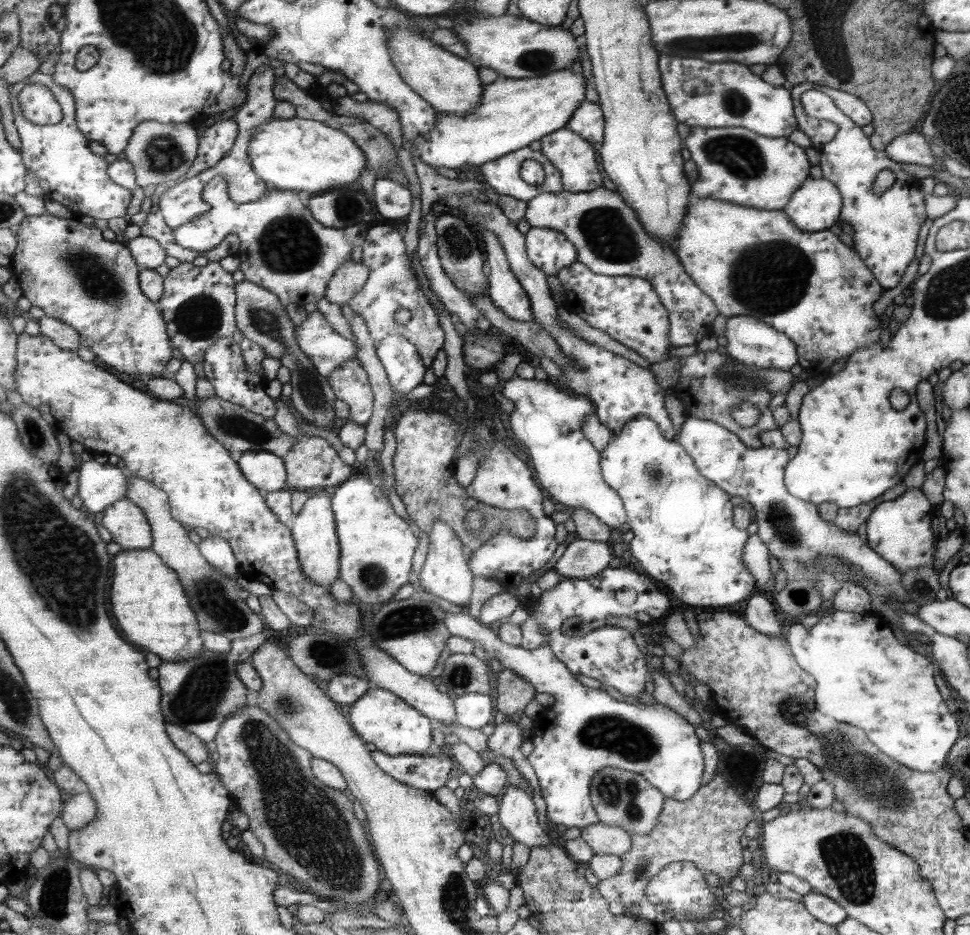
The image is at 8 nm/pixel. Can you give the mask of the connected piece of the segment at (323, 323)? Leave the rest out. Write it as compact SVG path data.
M309 312L309 318L297 328L299 346L315 362L319 372L329 378L349 358L357 358L353 338L345 338L333 330L333 324L323 312Z

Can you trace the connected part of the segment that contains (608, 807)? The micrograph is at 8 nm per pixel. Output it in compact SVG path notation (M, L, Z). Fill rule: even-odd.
M603 768L591 778L591 802L599 824L617 826L631 836L647 836L659 824L659 814L663 814L665 796L655 786L651 786L641 774L627 772L621 768Z

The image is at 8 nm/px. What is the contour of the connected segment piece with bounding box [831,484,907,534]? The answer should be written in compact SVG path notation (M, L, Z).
M897 484L897 486L889 488L889 490L885 490L881 496L877 496L873 502L865 502L865 504L859 504L855 508L839 510L837 516L835 516L835 520L831 524L837 526L837 528L841 528L841 530L845 530L845 532L849 532L849 534L857 534L857 528L871 516L871 512L873 512L875 506L879 506L881 502L891 502L891 500L899 498L901 494L905 494L905 492L907 492L905 484Z

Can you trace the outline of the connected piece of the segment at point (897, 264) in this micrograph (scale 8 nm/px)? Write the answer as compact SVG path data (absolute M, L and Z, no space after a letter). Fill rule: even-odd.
M809 90L799 96L799 102L807 116L827 120L835 126L835 138L821 148L819 168L823 178L833 182L843 196L843 214L839 214L839 224L835 226L851 226L853 228L853 244L859 256L867 262L869 270L875 270L875 278L883 282L883 288L895 288L901 282L901 276L909 262L913 260L917 230L925 220L923 208L923 192L919 188L919 180L911 178L901 170L899 162L893 162L885 152L873 150L869 146L869 136L861 132L823 92ZM881 170L891 170L895 174L895 182L879 196L871 194L871 186L875 176Z

